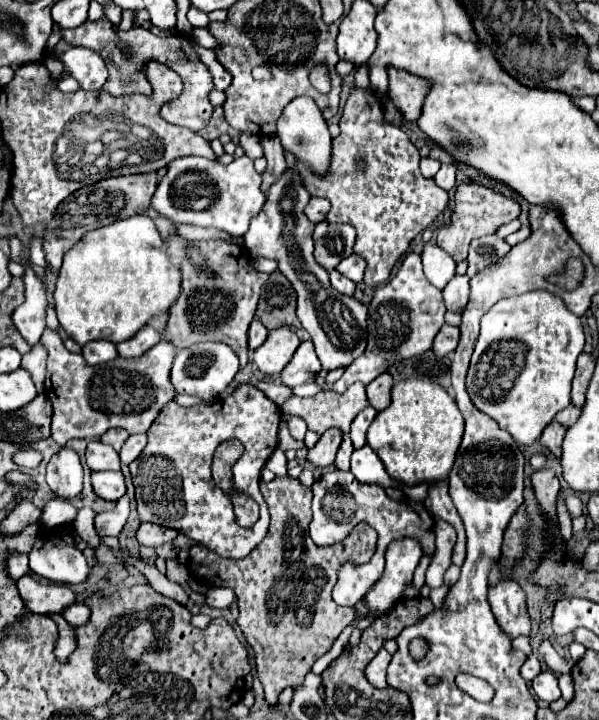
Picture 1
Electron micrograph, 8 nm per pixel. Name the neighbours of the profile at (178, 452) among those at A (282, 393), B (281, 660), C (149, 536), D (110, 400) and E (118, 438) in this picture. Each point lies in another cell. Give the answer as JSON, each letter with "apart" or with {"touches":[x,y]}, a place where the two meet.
{"A":{"touches":[266,395]},"B":{"touches":[256,545]},"C":{"touches":[161,524]},"D":{"touches":[157,415]},"E":"apart"}

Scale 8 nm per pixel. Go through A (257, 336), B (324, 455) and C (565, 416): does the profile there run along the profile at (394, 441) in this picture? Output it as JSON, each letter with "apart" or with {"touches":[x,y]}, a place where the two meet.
{"A":"apart","B":"apart","C":"apart"}

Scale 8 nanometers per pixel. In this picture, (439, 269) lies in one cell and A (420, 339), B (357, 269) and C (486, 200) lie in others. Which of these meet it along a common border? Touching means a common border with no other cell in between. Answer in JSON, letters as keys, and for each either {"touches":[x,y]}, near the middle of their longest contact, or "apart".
{"A":{"touches":[425,274]},"B":"apart","C":{"touches":[447,252]}}

